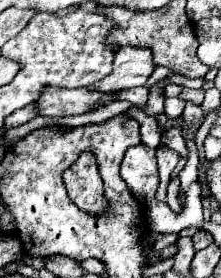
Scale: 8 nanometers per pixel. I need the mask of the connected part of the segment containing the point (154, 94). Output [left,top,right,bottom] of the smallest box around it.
[142,82,164,116]

